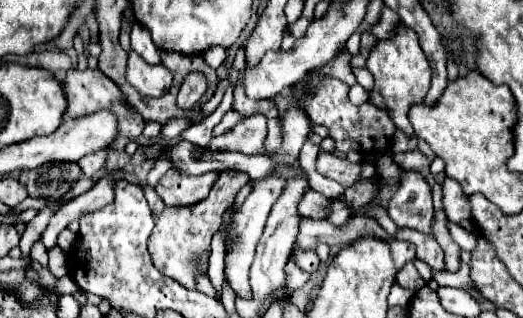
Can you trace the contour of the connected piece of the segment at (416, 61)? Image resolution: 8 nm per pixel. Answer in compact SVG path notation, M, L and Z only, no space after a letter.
M397 25L395 35L389 39L379 39L367 57L367 69L375 77L375 87L369 93L369 101L385 109L393 123L403 129L407 135L413 135L413 125L409 121L409 107L415 101L423 101L431 85L431 67L419 45L419 37L407 25Z

